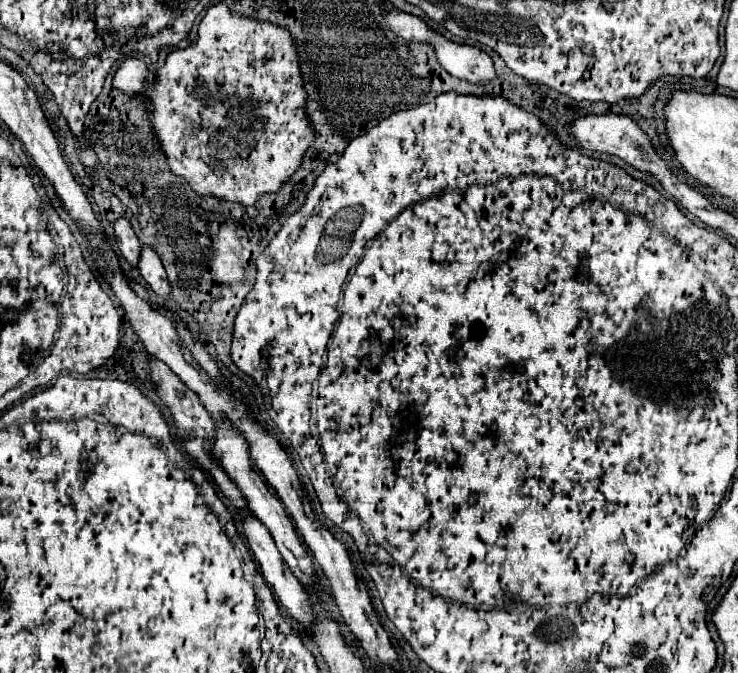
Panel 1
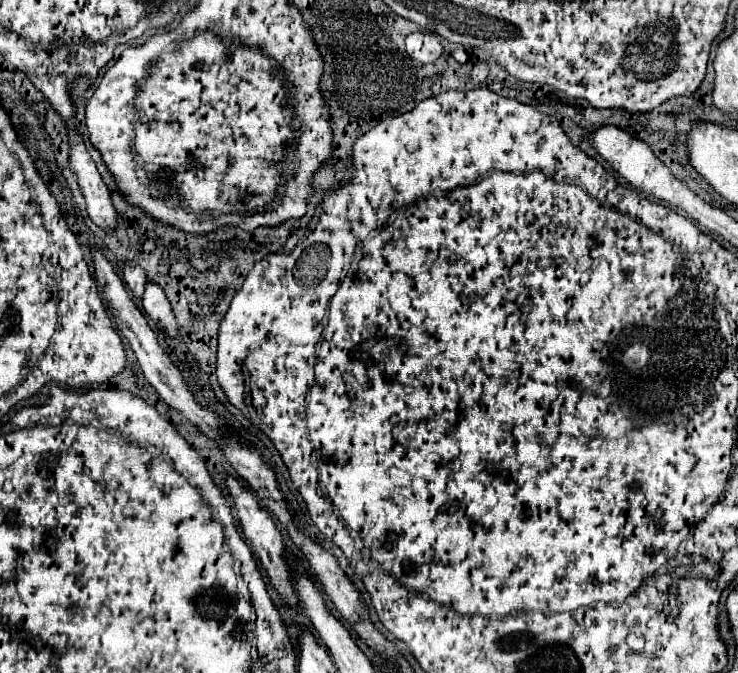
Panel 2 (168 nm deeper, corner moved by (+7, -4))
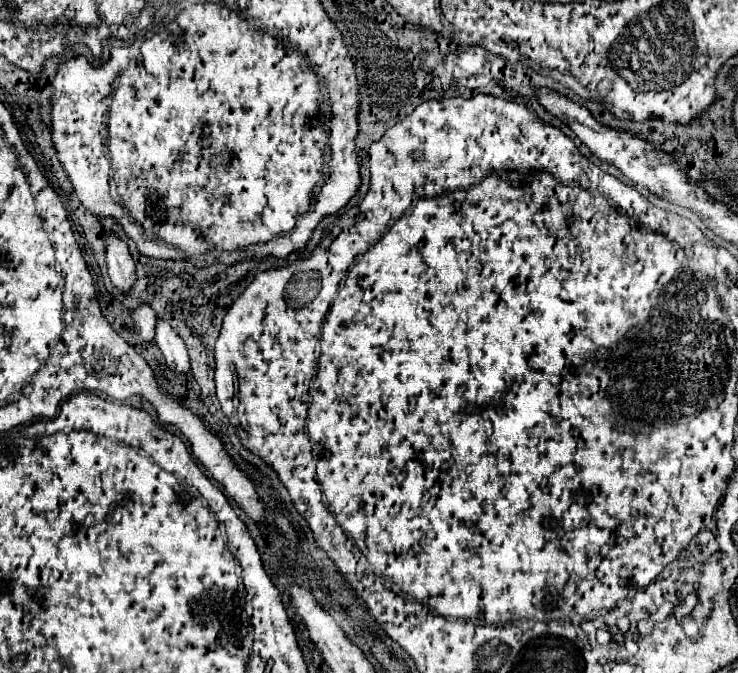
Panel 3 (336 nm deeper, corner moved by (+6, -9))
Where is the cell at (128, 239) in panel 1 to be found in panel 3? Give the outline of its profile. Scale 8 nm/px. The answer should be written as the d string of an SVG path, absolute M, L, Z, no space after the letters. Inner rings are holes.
M141 304L133 312L133 322L135 322L135 332L139 334L141 344L151 344L155 338L155 324L157 324L157 316L153 308L147 304Z

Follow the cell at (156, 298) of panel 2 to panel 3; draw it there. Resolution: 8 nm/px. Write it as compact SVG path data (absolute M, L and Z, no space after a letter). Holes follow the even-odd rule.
M165 320L157 322L155 344L159 346L159 350L161 350L163 358L165 358L165 366L171 372L175 372L175 374L189 374L191 366L189 366L187 348L185 348L183 340L177 336L177 332Z

